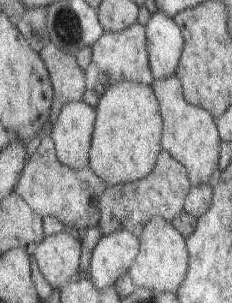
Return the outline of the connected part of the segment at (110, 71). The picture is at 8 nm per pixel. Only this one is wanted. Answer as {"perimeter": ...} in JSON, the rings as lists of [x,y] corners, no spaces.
{"perimeter":[[[138,23],[124,31],[107,31],[106,35],[95,45],[95,58],[89,74],[88,93],[85,101],[98,107],[102,98],[112,87],[122,82],[138,81],[155,86],[157,76],[154,74],[151,59],[149,28]]]}

